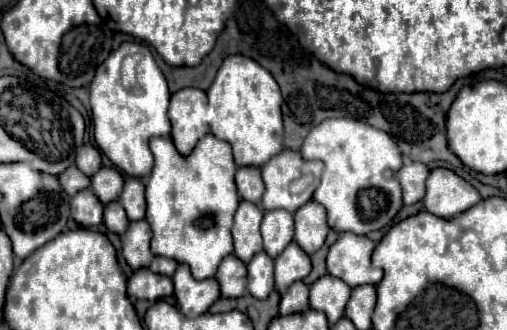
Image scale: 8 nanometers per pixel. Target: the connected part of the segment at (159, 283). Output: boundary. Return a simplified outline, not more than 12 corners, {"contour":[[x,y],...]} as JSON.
{"contour":[[149,268],[133,272],[127,294],[135,300],[157,300],[173,294],[169,276]]}

